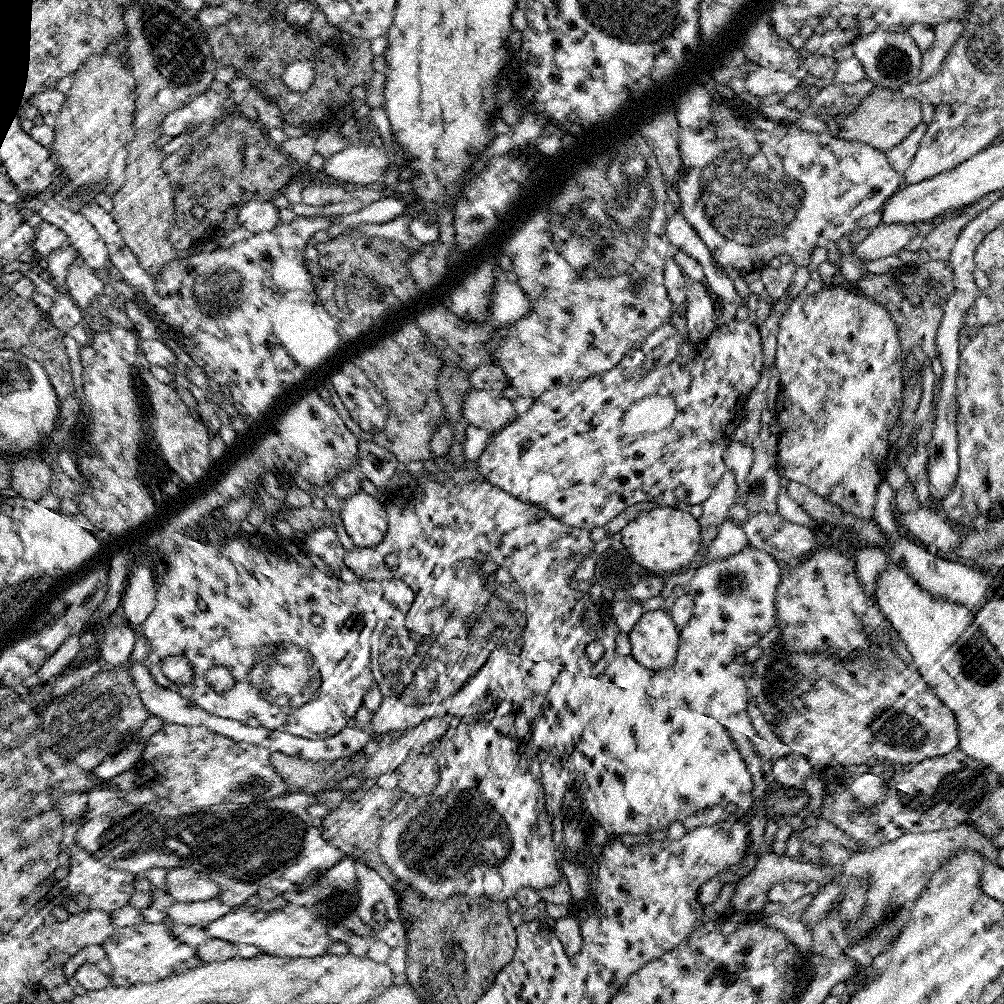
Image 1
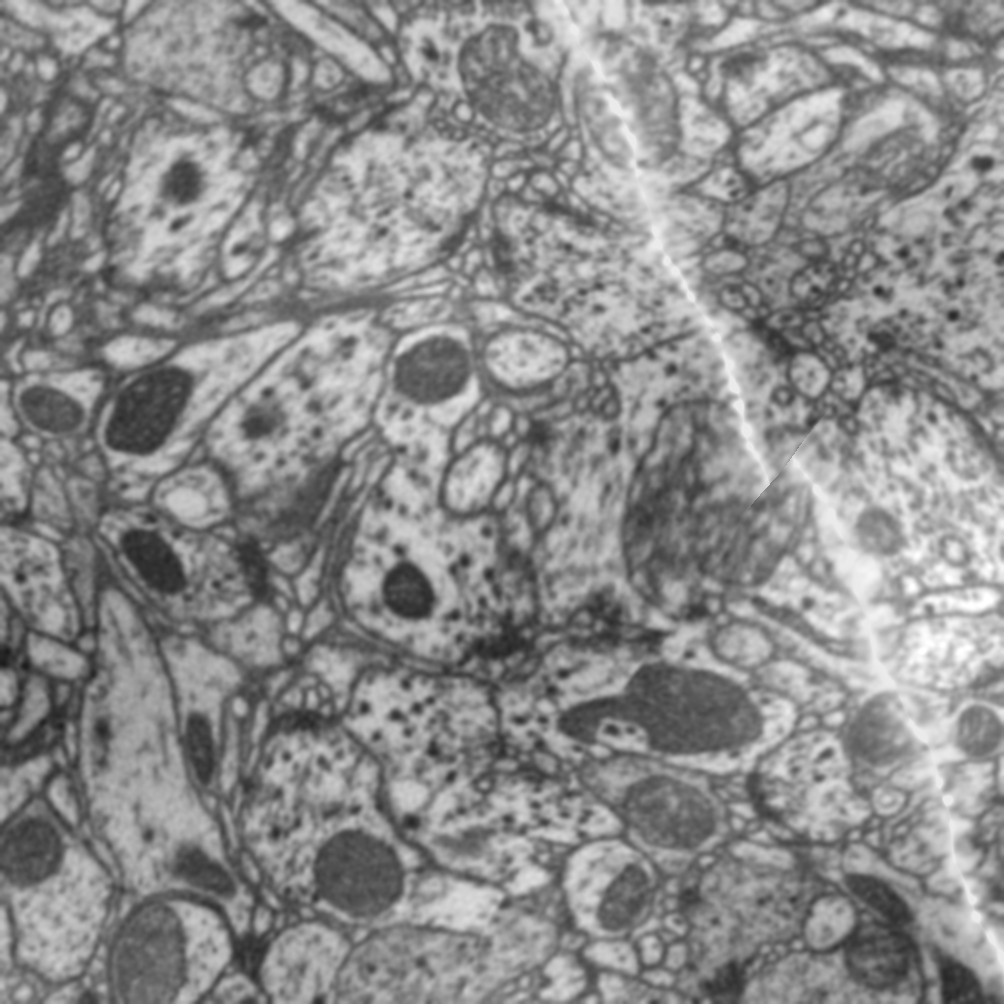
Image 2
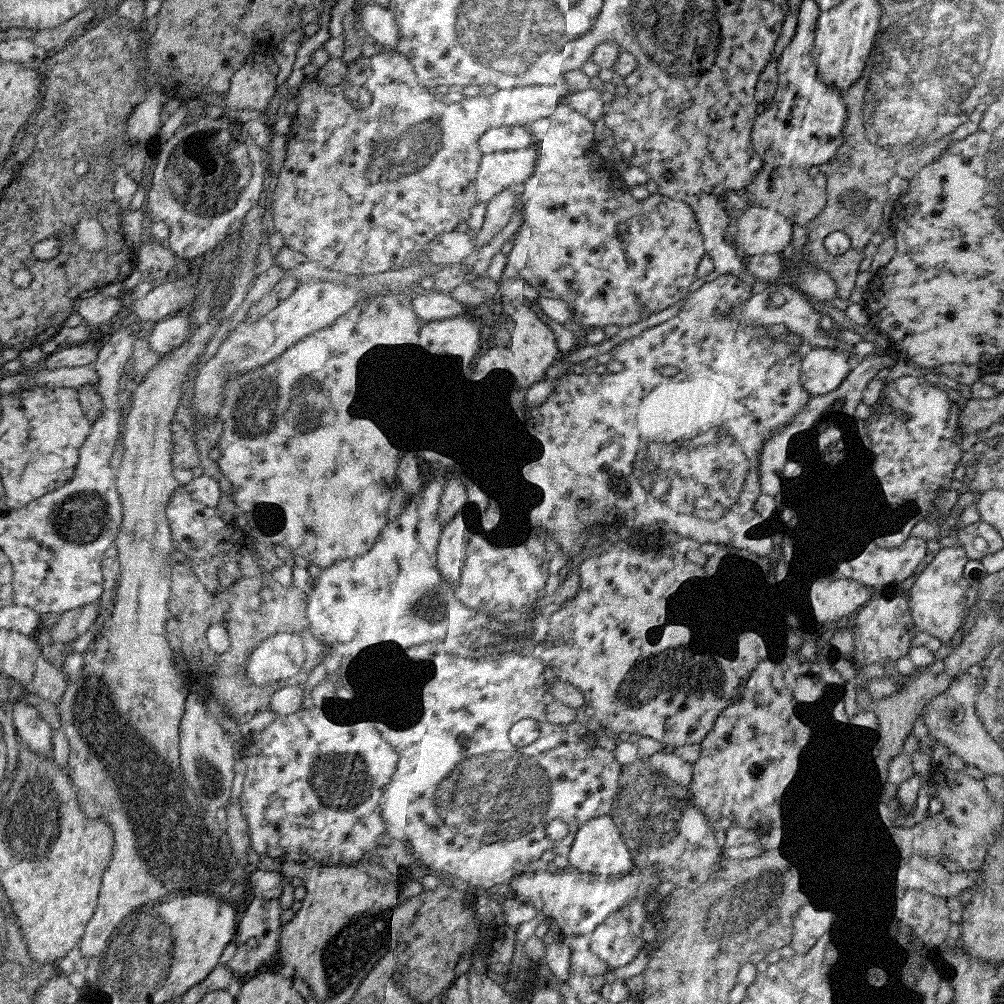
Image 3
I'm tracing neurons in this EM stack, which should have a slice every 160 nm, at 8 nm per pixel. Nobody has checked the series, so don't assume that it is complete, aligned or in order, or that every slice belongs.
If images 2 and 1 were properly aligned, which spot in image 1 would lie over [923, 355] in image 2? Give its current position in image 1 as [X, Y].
[254, 490]

